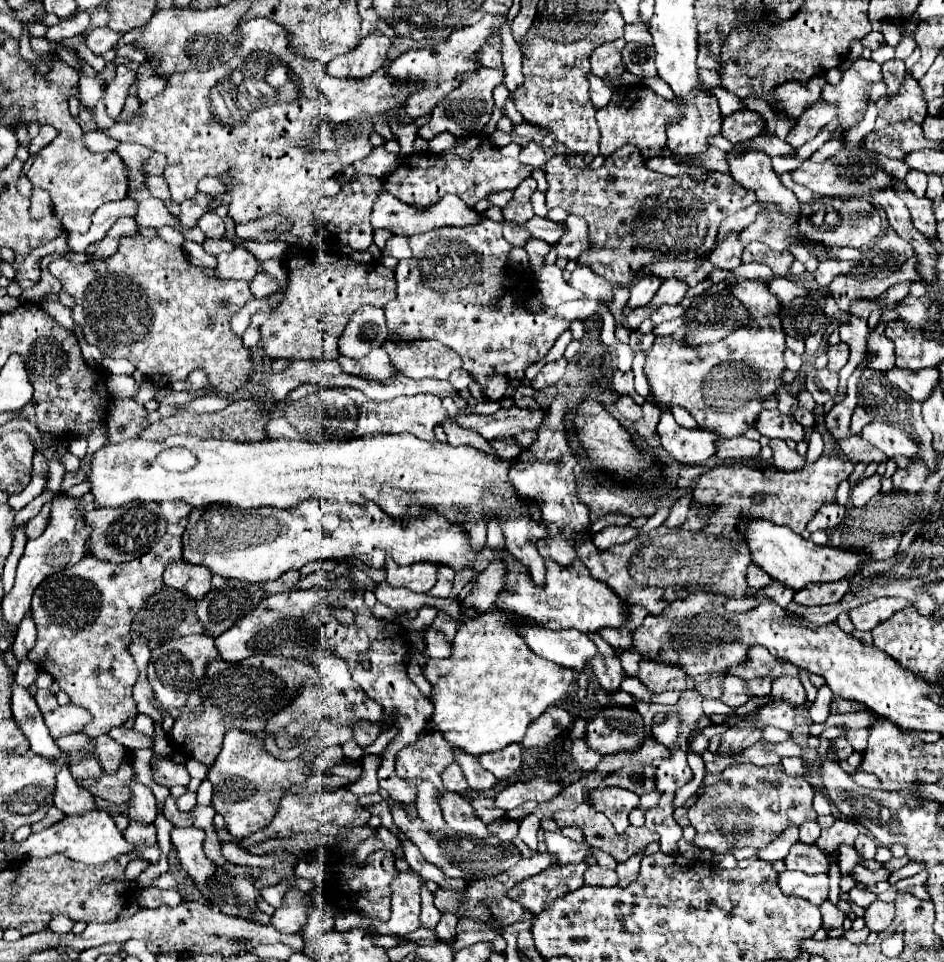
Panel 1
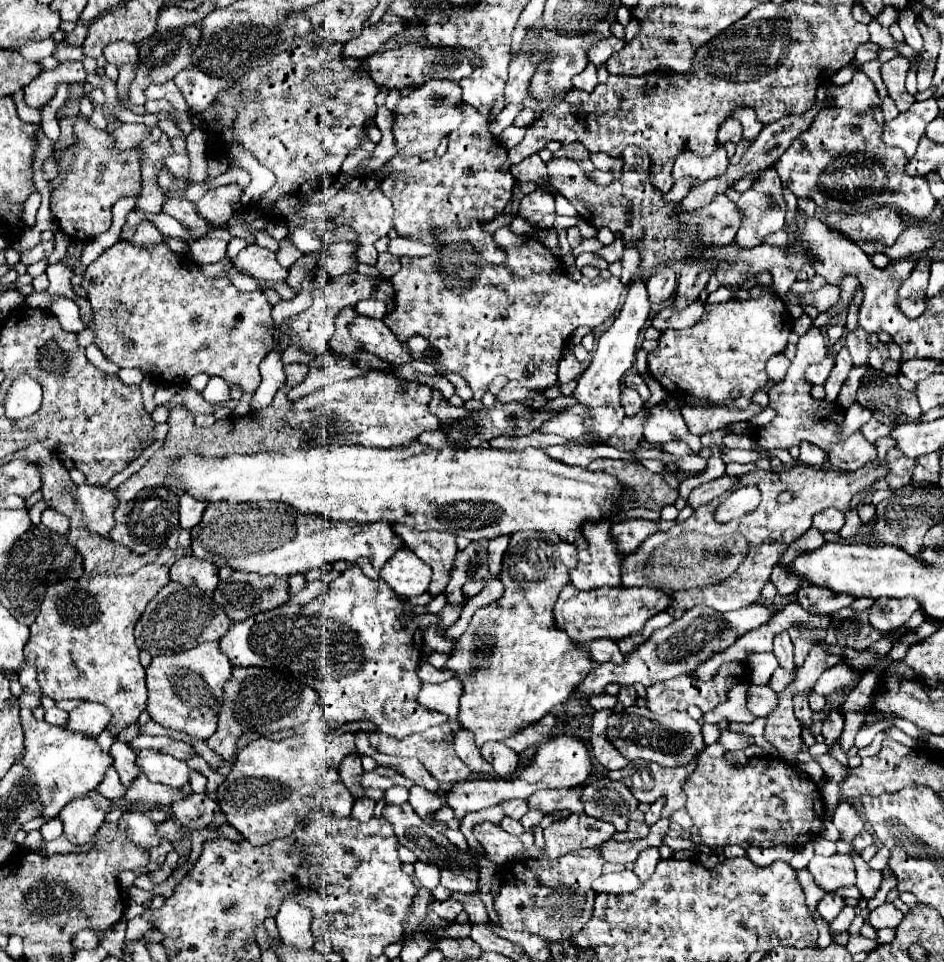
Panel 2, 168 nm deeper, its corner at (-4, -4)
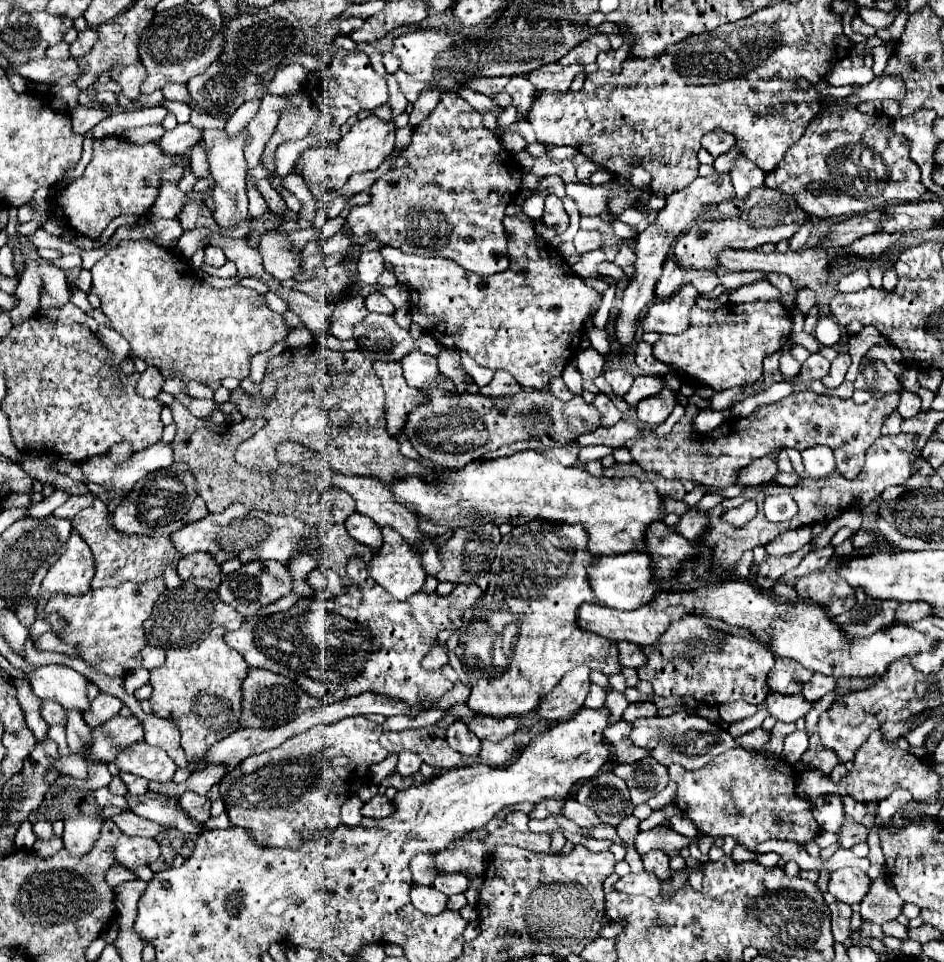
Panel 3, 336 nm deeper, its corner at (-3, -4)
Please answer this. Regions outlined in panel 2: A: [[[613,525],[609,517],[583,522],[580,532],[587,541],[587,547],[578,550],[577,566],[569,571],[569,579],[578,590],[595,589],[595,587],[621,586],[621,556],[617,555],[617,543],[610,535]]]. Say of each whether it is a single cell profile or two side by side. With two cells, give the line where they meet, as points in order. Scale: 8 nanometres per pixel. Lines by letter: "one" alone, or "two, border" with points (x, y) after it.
A: one

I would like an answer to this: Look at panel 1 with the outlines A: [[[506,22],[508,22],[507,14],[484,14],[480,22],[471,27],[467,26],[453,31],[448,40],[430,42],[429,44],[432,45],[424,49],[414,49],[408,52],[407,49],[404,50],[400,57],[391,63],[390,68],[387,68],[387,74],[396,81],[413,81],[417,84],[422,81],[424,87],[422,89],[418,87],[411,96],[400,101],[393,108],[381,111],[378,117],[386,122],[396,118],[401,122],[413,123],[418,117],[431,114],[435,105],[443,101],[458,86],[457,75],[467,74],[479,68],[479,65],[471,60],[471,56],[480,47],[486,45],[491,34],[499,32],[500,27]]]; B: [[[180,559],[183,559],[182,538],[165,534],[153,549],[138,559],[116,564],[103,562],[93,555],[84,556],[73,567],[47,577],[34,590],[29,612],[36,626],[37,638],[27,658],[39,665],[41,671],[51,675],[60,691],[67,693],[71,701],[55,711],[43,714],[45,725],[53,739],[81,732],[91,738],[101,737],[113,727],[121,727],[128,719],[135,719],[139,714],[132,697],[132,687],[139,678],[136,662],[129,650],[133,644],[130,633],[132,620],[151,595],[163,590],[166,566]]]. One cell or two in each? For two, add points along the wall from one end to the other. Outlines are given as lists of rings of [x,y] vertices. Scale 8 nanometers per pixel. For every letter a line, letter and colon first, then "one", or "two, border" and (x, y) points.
A: one
B: two, border (71, 702), (84, 708), (92, 717), (91, 723), (83, 731)

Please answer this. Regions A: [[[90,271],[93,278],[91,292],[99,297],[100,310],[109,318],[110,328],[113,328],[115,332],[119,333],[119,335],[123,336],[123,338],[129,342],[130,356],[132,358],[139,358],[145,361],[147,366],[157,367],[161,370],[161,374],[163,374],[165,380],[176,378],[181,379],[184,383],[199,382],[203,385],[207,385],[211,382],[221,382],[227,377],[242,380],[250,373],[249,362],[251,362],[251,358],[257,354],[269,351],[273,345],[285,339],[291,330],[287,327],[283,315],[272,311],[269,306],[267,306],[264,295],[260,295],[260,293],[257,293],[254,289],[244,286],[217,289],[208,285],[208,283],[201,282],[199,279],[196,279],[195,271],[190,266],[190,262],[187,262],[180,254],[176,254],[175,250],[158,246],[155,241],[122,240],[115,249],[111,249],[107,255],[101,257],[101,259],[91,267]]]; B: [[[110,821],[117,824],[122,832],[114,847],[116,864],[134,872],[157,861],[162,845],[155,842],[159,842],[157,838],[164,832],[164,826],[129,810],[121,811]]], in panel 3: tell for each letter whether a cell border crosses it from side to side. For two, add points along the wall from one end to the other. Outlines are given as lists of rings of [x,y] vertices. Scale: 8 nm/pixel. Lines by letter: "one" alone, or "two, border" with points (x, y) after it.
A: one
B: two, border (122, 834), (139, 836), (156, 838)

